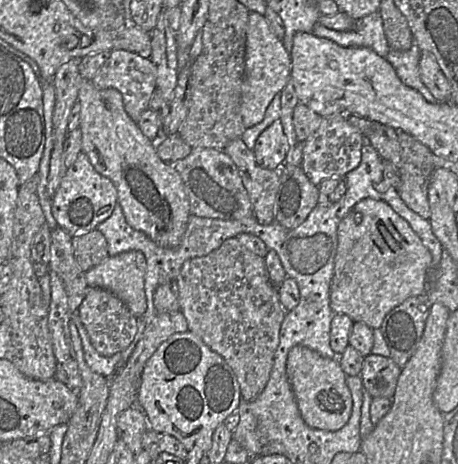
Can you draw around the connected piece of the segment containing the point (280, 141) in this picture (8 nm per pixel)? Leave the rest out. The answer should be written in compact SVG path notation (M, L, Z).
M279 119L272 122L257 138L252 148L259 166L278 170L285 161L289 145Z

